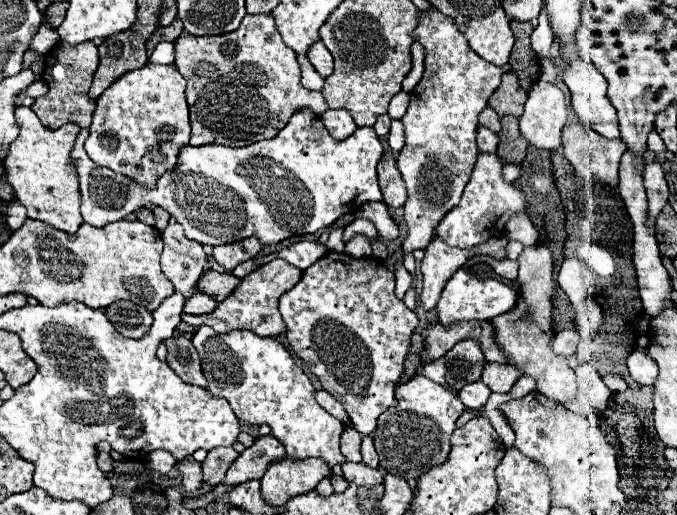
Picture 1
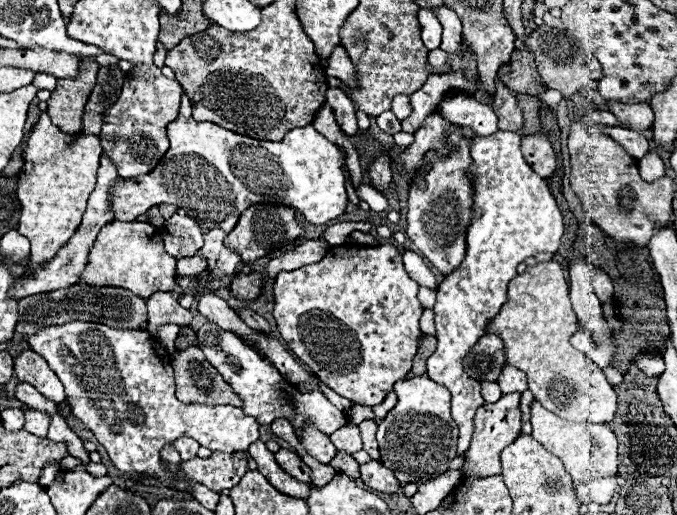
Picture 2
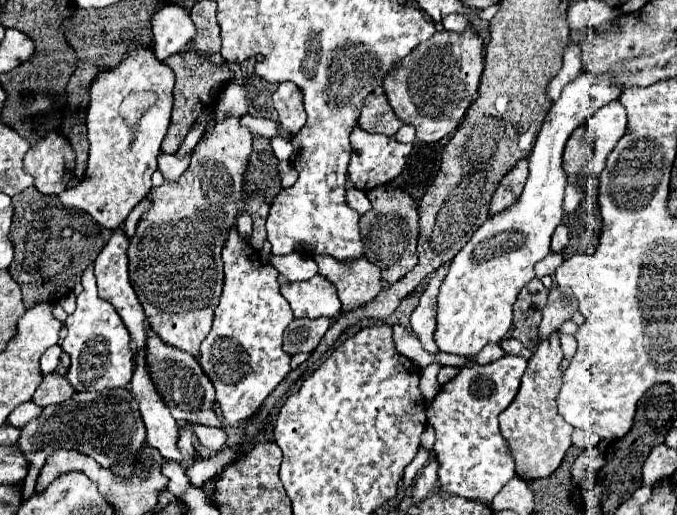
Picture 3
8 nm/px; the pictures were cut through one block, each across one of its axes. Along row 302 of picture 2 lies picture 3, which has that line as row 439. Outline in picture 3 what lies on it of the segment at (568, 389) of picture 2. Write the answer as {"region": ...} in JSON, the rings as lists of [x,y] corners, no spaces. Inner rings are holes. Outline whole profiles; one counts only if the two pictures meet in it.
{"region":[[[558,334],[542,340],[536,354],[528,360],[528,368],[522,376],[522,384],[514,402],[506,412],[500,414],[500,432],[508,442],[512,458],[516,462],[516,474],[522,480],[548,478],[560,466],[566,450],[572,446],[570,434],[574,428],[556,410],[556,396],[562,386],[562,358],[564,356]]]}

